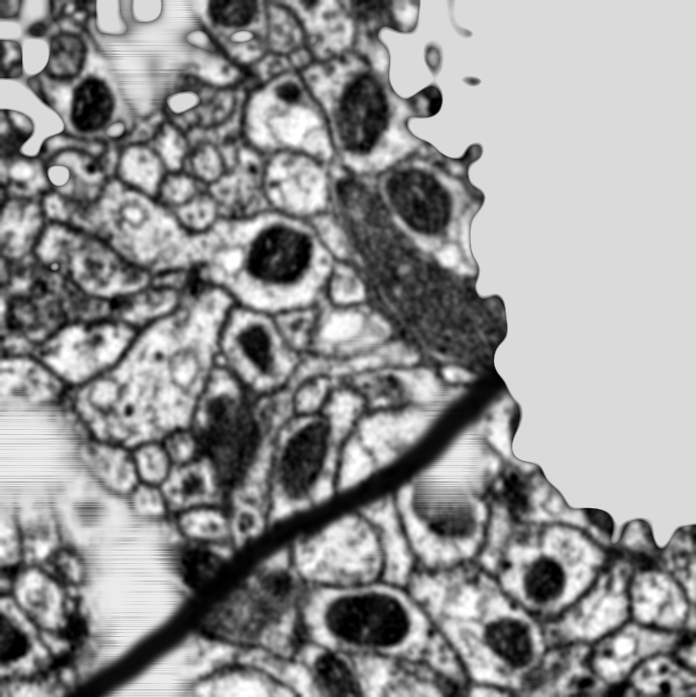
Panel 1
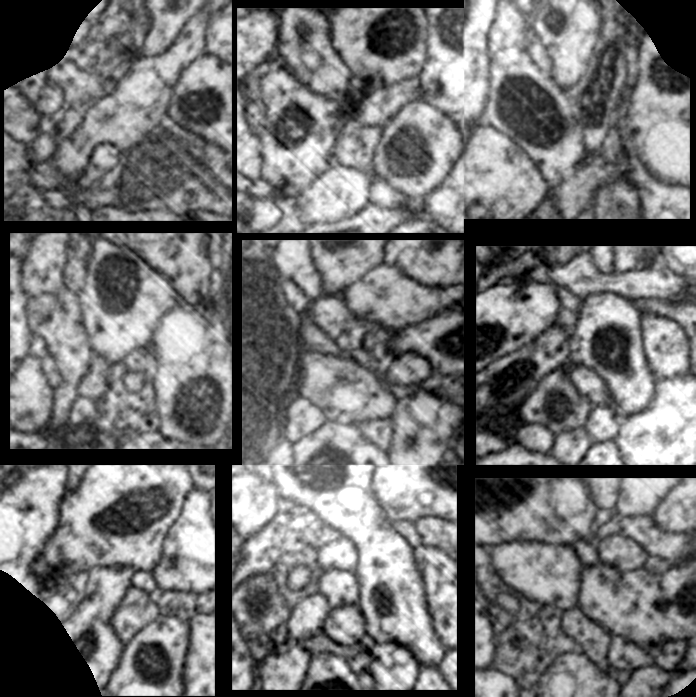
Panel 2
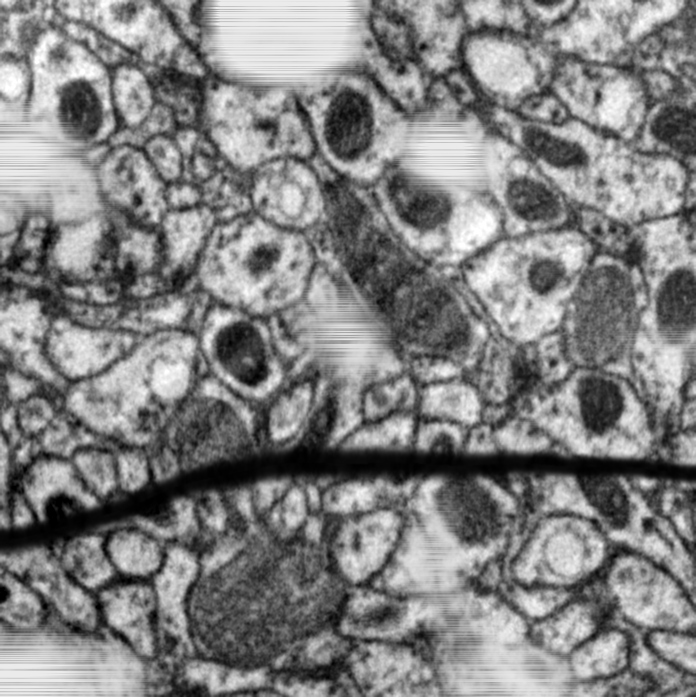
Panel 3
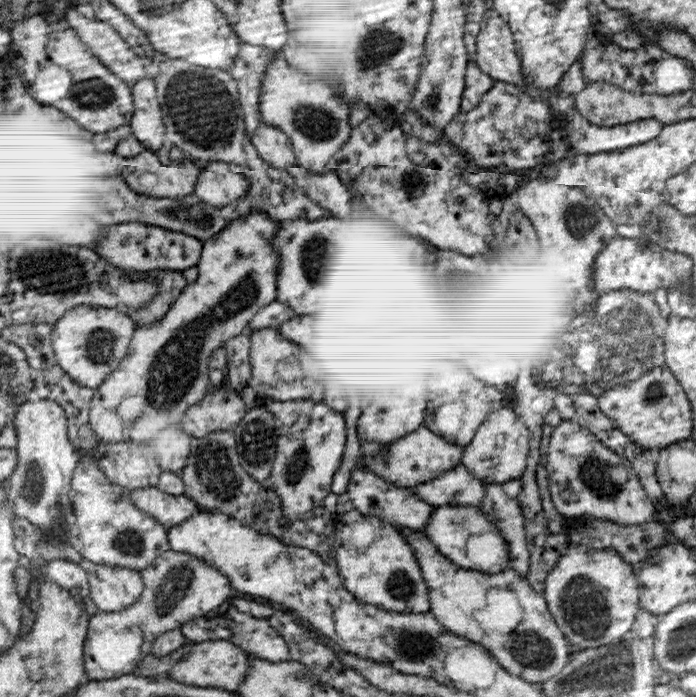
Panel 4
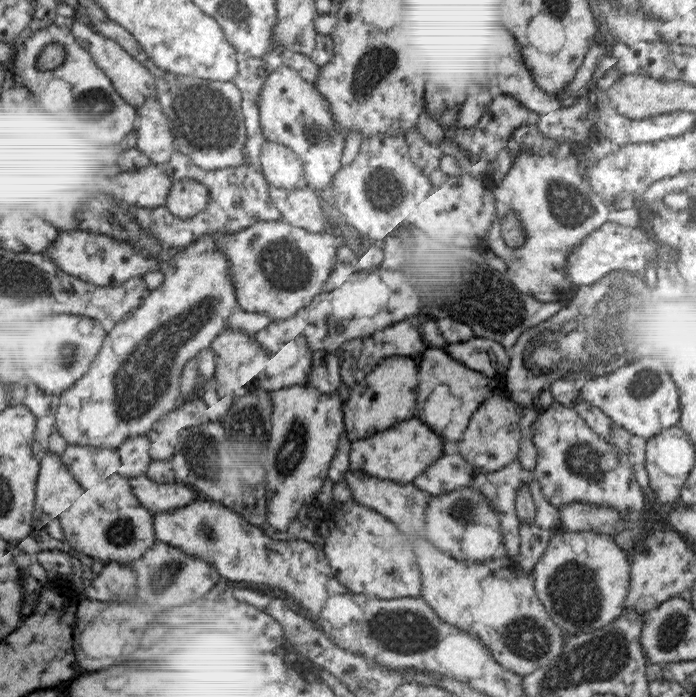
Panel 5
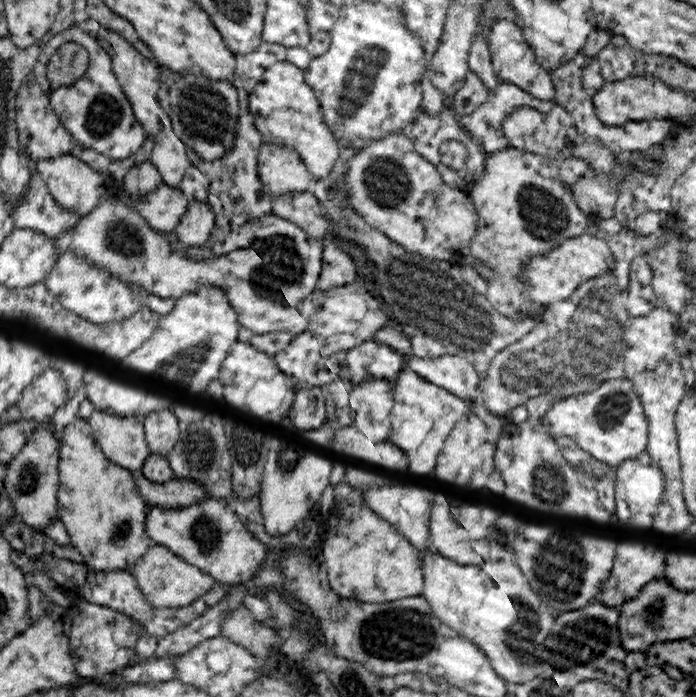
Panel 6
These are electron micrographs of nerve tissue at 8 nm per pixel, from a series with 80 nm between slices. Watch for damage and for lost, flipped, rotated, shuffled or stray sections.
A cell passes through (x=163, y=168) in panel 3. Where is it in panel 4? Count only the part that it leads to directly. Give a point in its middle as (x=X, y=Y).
(x=146, y=125)

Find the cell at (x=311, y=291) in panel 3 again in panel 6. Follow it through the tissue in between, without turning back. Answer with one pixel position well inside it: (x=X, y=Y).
(x=338, y=270)

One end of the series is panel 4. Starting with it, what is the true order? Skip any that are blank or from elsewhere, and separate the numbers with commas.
4, 5, 6, 2, 1, 3

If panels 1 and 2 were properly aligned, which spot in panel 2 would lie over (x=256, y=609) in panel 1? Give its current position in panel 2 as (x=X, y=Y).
(x=600, y=193)

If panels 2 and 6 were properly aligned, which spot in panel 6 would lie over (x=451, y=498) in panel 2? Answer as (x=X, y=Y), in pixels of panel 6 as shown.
(x=156, y=364)

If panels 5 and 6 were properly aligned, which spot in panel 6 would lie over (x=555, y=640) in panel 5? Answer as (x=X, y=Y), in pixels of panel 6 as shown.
(x=541, y=622)

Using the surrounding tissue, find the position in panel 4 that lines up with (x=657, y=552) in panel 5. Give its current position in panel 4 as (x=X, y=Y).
(x=664, y=564)

